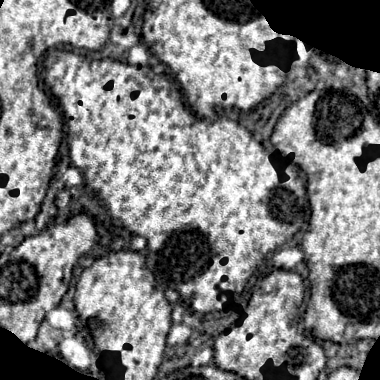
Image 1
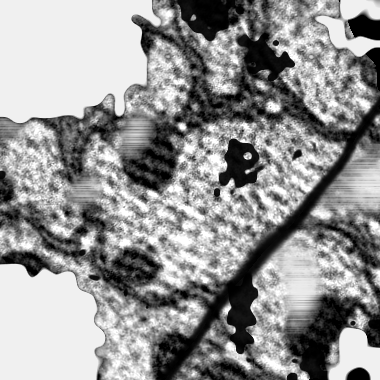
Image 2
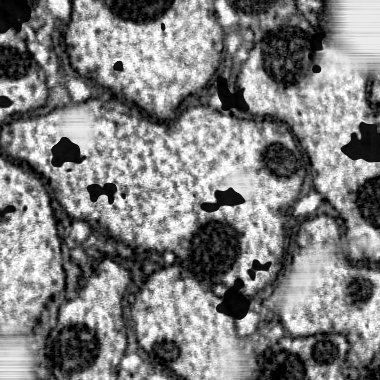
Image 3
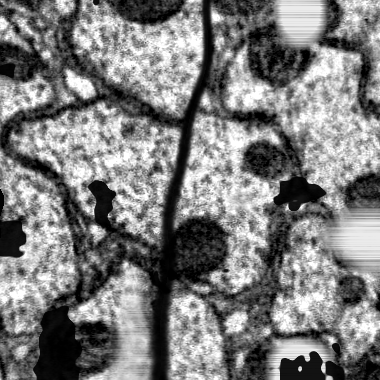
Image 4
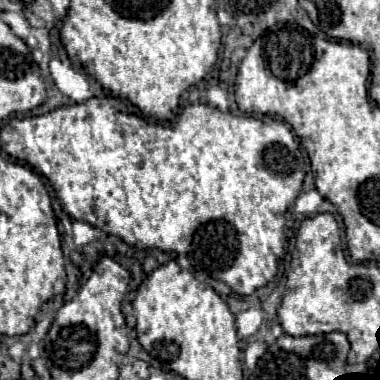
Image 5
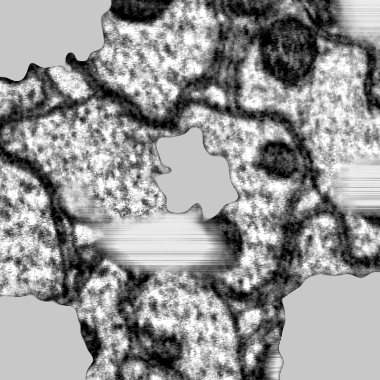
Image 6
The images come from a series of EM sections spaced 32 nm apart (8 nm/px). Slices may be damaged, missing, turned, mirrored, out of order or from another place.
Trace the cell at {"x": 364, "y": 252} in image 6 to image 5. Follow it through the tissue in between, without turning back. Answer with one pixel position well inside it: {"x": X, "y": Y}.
{"x": 375, "y": 170}

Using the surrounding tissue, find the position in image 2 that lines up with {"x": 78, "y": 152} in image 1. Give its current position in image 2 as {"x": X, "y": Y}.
{"x": 291, "y": 124}

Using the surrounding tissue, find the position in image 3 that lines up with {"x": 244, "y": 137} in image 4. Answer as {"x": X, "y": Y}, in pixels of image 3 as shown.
{"x": 259, "y": 137}

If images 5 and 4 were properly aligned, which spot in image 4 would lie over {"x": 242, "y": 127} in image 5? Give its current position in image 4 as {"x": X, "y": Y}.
{"x": 227, "y": 127}

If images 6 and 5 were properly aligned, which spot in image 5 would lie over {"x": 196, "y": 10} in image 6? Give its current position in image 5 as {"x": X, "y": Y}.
{"x": 196, "y": 10}

